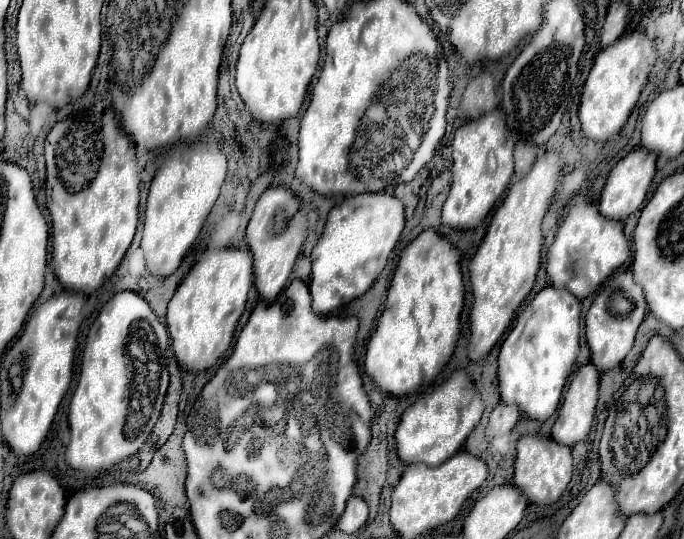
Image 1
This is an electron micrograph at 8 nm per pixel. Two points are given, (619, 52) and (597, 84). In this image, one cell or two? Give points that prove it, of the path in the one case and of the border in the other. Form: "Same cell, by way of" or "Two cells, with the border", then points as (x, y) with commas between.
Same cell, by way of (602, 84)

